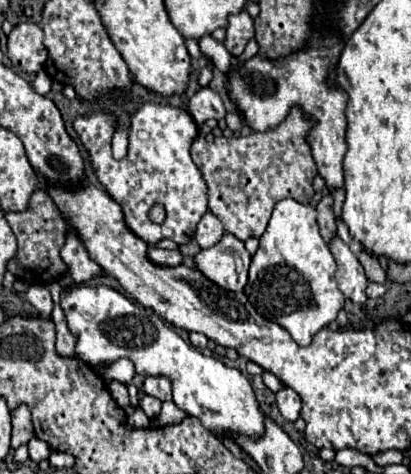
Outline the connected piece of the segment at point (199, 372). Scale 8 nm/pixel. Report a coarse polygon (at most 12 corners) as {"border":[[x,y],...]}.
{"border":[[105,285],[61,295],[75,353],[169,377],[213,435],[265,435],[249,379]]}

